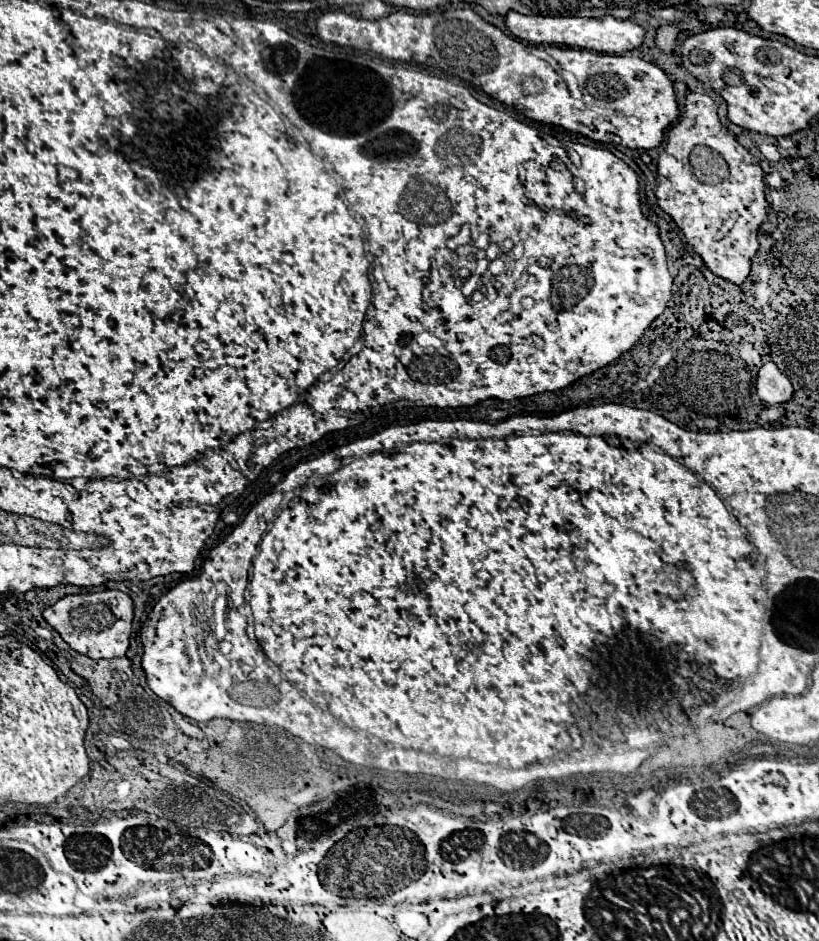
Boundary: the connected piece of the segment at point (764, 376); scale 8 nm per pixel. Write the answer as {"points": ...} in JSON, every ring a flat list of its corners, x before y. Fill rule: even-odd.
{"points":[[767,362,759,370,757,378,757,394,767,404,783,404,793,396,793,386,787,376,775,368,773,362]]}

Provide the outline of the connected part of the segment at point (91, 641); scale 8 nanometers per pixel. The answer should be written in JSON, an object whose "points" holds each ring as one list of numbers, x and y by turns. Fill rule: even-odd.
{"points":[[103,590,89,594,71,594,43,610,45,622,55,628,61,638,79,654,93,660,123,656,129,648,131,624,133,624,133,602,121,590]]}

